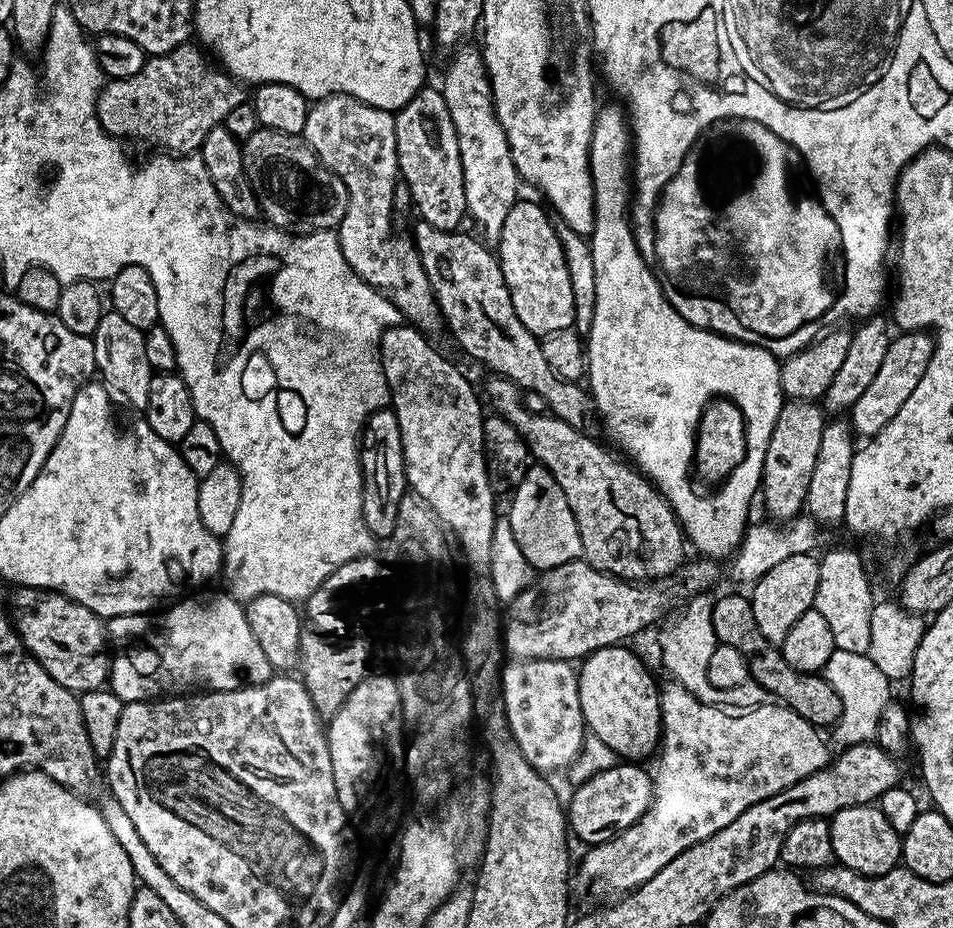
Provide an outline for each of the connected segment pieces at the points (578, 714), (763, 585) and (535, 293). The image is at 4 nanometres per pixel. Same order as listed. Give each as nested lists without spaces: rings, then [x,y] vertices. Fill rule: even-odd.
[[[509,659],[504,666],[504,713],[526,762],[540,772],[567,770],[584,745],[586,725],[580,701],[580,677],[567,660]]]
[[[811,552],[794,554],[794,558],[786,558],[778,562],[774,570],[766,570],[762,578],[751,585],[750,599],[754,610],[754,619],[758,622],[758,630],[772,644],[777,646],[784,643],[784,639],[794,627],[794,622],[802,618],[815,602],[815,595],[819,584],[820,561]]]
[[[517,199],[510,214],[506,214],[498,259],[502,278],[506,278],[510,290],[510,302],[514,302],[514,314],[518,314],[530,334],[543,338],[575,325],[574,290],[570,290],[570,270],[566,270],[566,258],[558,242],[553,217],[544,213],[543,203],[524,199]]]

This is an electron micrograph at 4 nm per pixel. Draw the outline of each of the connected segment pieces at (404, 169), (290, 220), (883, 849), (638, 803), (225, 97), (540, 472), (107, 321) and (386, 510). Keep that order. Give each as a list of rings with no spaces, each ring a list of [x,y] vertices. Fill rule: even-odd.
[[[439,87],[421,88],[406,106],[402,106],[396,117],[396,153],[402,184],[408,187],[412,200],[416,203],[419,219],[430,226],[447,232],[459,229],[463,220],[466,220],[468,207],[466,206],[466,190],[462,178],[462,154],[458,154],[458,134],[454,130],[454,122],[450,119],[450,110],[446,110],[446,98]]]
[[[259,128],[250,138],[243,141],[244,165],[250,178],[250,186],[260,203],[263,219],[273,228],[284,232],[303,234],[305,232],[330,232],[339,229],[348,205],[348,191],[338,178],[314,154],[314,150],[300,136],[282,134],[278,130]]]
[[[872,804],[850,806],[846,810],[838,810],[830,818],[830,842],[832,855],[844,867],[854,870],[860,876],[881,876],[901,863],[901,833],[886,822],[879,807]]]
[[[618,762],[602,774],[594,774],[586,782],[571,789],[572,797],[566,800],[566,824],[571,835],[576,836],[584,846],[601,844],[626,830],[646,810],[652,807],[652,777],[649,769],[636,762]]]
[[[189,42],[161,56],[148,56],[142,70],[138,70],[138,74],[130,78],[109,79],[96,99],[96,116],[100,125],[107,130],[109,136],[115,136],[124,142],[141,140],[156,148],[152,150],[163,150],[168,154],[195,153],[202,146],[206,134],[221,127],[226,114],[230,114],[234,106],[245,103],[246,100],[245,85],[225,72],[223,67],[215,63],[212,65],[203,54],[205,55],[195,43]]]
[[[529,467],[511,496],[512,505],[506,512],[506,518],[510,522],[510,530],[514,530],[518,546],[522,546],[522,554],[526,554],[533,569],[547,570],[581,559],[580,535],[578,522],[574,522],[574,510],[570,510],[570,502],[566,502],[562,486],[554,482],[545,468]]]
[[[108,310],[98,322],[98,330],[94,330],[91,338],[94,342],[94,358],[99,379],[117,397],[120,395],[126,403],[133,404],[136,410],[143,410],[154,375],[150,362],[146,358],[144,333],[130,326],[130,322],[122,318],[122,314]]]
[[[381,410],[370,414],[364,423],[360,437],[360,469],[364,475],[362,514],[366,518],[366,526],[377,538],[391,538],[398,522],[398,506],[408,488],[402,454],[402,430],[398,430],[398,418],[392,411]]]

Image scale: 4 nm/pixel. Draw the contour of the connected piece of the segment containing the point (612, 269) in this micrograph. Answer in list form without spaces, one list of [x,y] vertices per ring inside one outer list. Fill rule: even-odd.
[[[608,104],[604,108],[603,105],[596,113],[592,141],[590,142],[590,174],[594,186],[594,230],[590,237],[590,243],[594,254],[594,294],[596,295],[596,301],[594,302],[594,322],[586,334],[586,387],[592,393],[592,398],[596,402],[596,414],[599,423],[602,428],[604,424],[605,434],[613,440],[611,443],[656,485],[660,495],[668,501],[668,505],[674,510],[674,514],[677,520],[680,521],[680,526],[684,529],[685,537],[690,541],[691,547],[693,544],[700,551],[697,553],[701,557],[720,562],[723,561],[723,556],[724,559],[731,557],[737,546],[742,542],[746,525],[749,523],[748,511],[754,508],[754,501],[751,498],[730,498],[734,488],[752,488],[757,493],[762,488],[766,446],[770,442],[770,434],[774,430],[774,422],[778,418],[782,403],[782,393],[780,391],[781,361],[769,354],[765,348],[759,348],[756,344],[743,344],[741,340],[729,340],[728,337],[719,336],[716,332],[707,332],[701,328],[696,328],[690,322],[686,322],[686,318],[682,318],[682,314],[678,314],[674,310],[674,306],[670,306],[669,297],[660,288],[660,283],[656,281],[656,275],[648,266],[648,261],[643,260],[640,256],[640,251],[636,245],[636,236],[632,232],[630,205],[634,195],[634,160],[630,153],[633,148],[634,141],[630,131],[630,120],[625,109],[620,106],[615,108],[612,104]],[[715,400],[720,403],[720,417],[717,418],[716,424],[712,424],[711,414],[704,411]]]

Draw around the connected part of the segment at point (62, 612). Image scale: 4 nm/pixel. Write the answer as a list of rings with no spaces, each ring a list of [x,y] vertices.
[[[17,587],[10,603],[12,625],[26,650],[40,663],[42,670],[74,693],[98,690],[108,684],[110,641],[106,624],[86,606],[74,602],[51,588]]]

